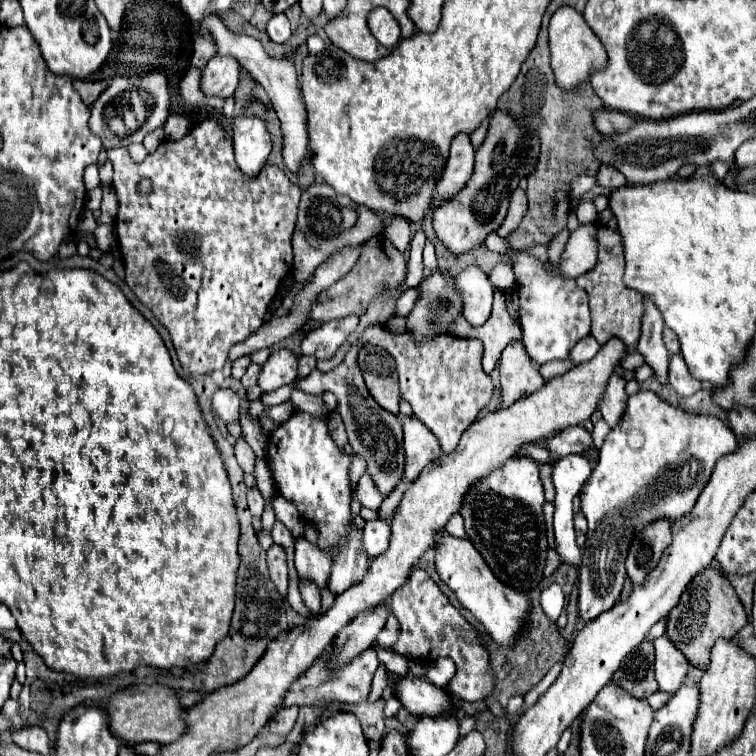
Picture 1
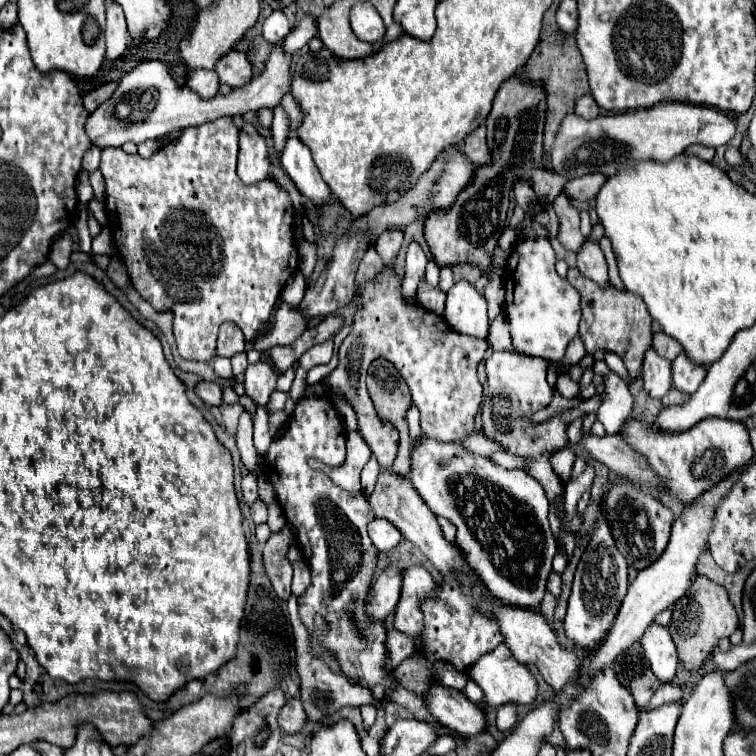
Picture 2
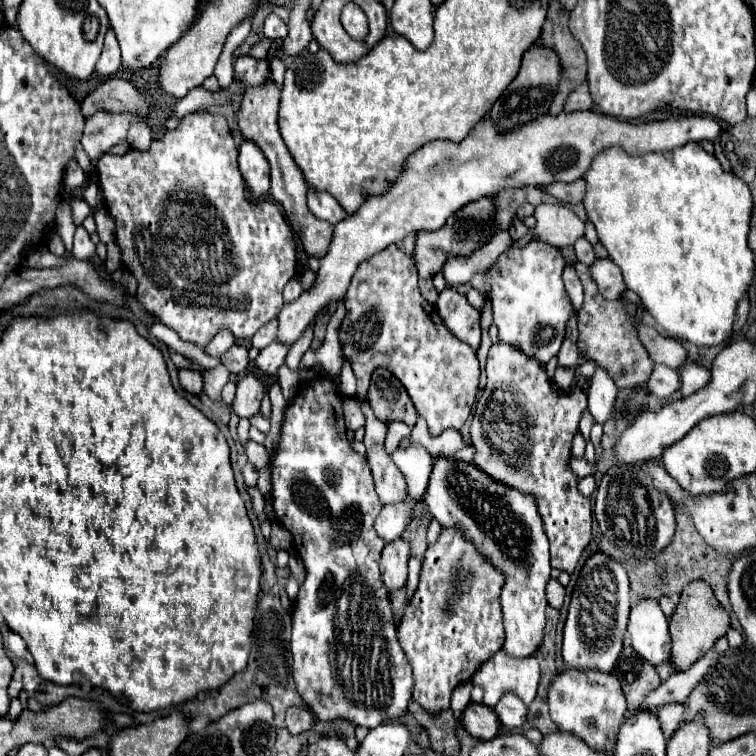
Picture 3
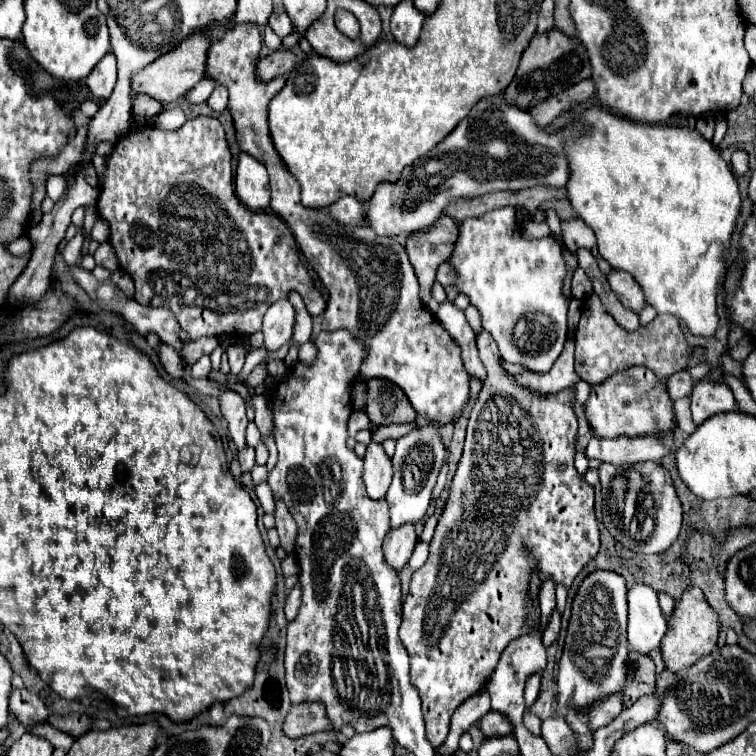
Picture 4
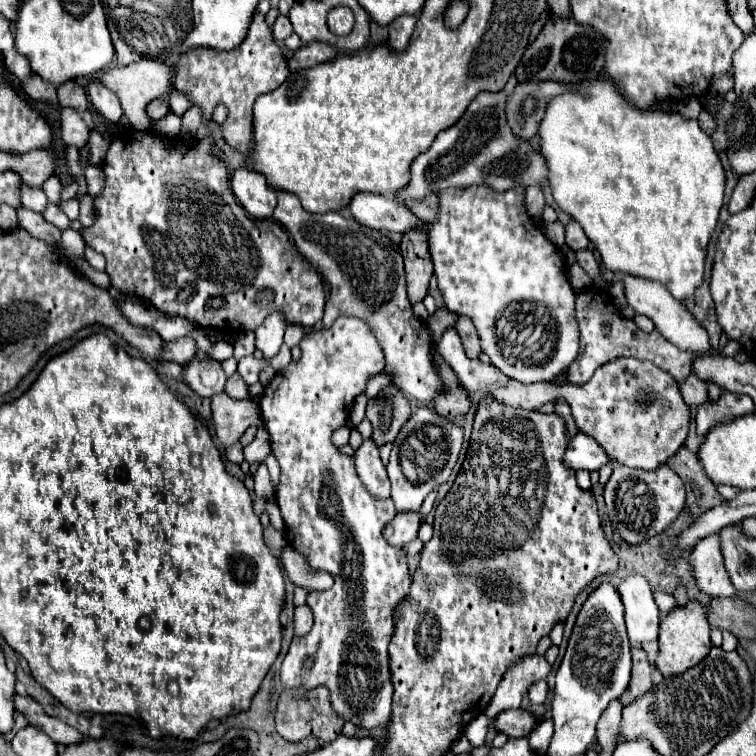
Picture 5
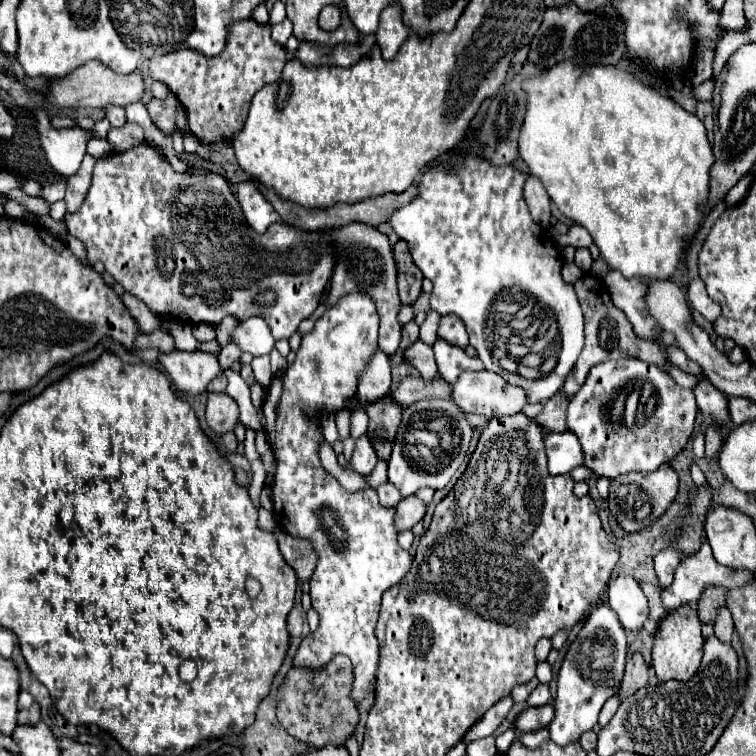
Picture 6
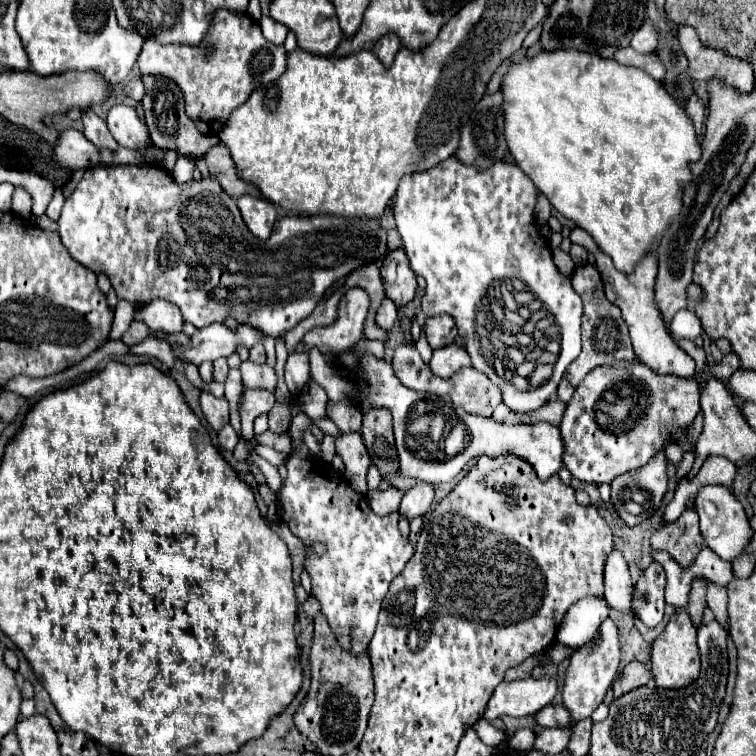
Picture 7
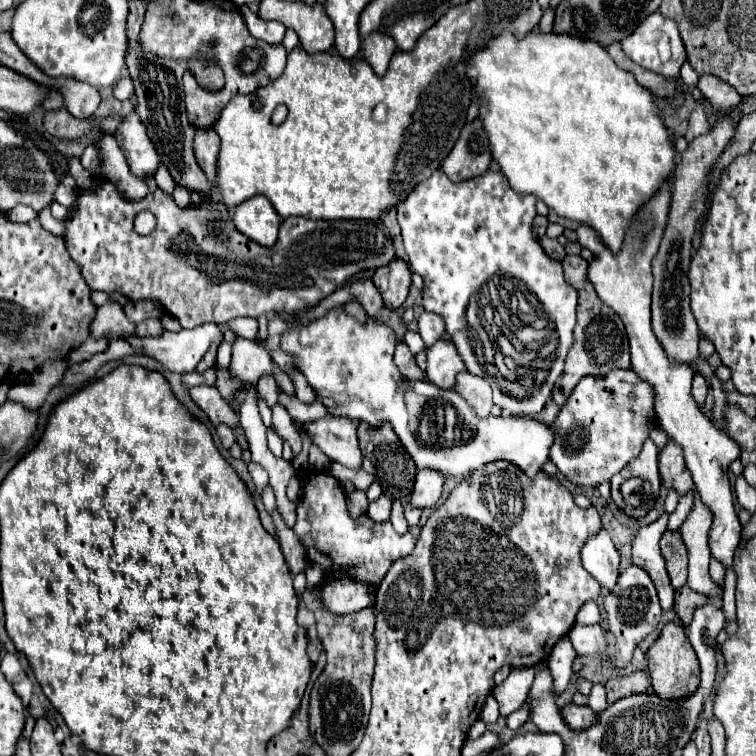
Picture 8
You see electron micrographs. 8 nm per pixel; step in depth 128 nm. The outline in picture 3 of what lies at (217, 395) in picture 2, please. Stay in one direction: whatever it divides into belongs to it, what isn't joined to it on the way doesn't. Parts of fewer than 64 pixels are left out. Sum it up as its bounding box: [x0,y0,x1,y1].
[180,370,204,394]

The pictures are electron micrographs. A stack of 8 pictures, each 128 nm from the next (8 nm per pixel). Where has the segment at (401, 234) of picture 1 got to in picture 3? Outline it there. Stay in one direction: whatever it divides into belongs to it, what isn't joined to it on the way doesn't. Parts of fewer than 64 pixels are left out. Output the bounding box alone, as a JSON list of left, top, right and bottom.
[340,244,480,454]

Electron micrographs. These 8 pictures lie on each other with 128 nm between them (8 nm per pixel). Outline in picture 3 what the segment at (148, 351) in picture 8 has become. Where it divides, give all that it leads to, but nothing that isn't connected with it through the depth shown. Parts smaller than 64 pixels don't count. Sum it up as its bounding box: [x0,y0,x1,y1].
[278,112,720,344]

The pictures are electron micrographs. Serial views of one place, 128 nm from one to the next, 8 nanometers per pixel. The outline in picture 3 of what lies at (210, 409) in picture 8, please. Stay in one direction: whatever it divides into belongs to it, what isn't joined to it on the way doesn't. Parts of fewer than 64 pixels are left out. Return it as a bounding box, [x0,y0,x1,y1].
[232,372,270,470]

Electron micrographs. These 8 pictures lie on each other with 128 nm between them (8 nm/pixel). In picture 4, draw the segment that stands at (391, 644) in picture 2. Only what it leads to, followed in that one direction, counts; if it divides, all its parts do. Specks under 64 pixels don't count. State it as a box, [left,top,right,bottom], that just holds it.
[400,332,600,746]

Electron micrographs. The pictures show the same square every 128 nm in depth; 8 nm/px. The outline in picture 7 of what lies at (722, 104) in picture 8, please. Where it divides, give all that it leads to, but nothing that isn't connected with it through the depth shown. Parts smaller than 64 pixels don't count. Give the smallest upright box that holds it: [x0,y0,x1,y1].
[678,26,754,92]

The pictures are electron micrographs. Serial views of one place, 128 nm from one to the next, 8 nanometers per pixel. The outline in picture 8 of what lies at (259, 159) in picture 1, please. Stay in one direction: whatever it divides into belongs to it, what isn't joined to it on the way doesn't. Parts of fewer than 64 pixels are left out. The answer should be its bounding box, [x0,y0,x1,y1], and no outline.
[234,196,282,246]

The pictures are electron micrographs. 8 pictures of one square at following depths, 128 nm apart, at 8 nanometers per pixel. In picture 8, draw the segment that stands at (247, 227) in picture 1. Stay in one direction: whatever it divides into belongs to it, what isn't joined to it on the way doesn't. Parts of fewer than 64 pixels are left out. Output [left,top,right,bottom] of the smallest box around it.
[62,180,394,328]

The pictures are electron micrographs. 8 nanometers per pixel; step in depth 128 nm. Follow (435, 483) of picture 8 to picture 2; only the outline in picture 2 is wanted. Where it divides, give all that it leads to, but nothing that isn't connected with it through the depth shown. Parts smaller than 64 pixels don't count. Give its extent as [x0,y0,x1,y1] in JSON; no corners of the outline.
[366,566,402,622]

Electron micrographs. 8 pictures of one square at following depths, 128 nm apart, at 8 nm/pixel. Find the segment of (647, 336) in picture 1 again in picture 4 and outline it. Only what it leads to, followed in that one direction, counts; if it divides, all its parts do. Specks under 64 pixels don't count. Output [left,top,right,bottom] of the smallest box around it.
[664,370,694,400]

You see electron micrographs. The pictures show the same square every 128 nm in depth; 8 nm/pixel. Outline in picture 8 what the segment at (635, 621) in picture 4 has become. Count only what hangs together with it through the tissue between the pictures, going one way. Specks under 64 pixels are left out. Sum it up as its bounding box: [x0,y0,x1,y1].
[582,530,620,592]

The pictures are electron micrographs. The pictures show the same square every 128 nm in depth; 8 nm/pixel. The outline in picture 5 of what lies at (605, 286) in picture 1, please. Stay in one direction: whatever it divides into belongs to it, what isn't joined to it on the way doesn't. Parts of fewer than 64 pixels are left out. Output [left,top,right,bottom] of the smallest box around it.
[568,290,696,384]

